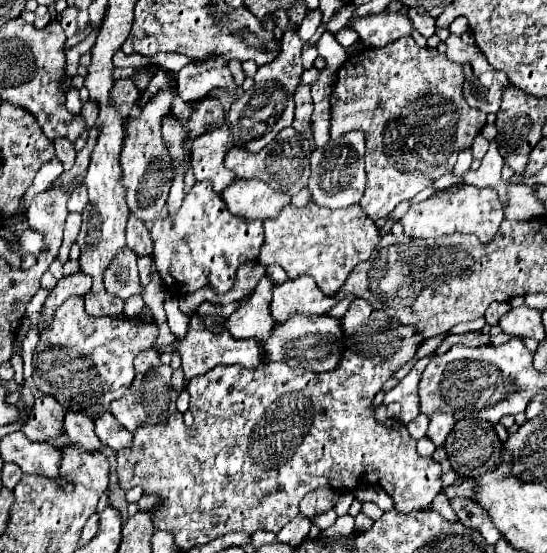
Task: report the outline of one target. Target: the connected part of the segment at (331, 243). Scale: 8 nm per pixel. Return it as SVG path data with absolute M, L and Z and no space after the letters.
M313 201L305 209L287 205L277 219L265 221L265 243L261 245L259 263L281 265L289 279L309 275L315 279L321 291L333 295L341 289L351 269L371 257L379 243L377 227L361 211L359 205L345 209L325 209L317 207Z

